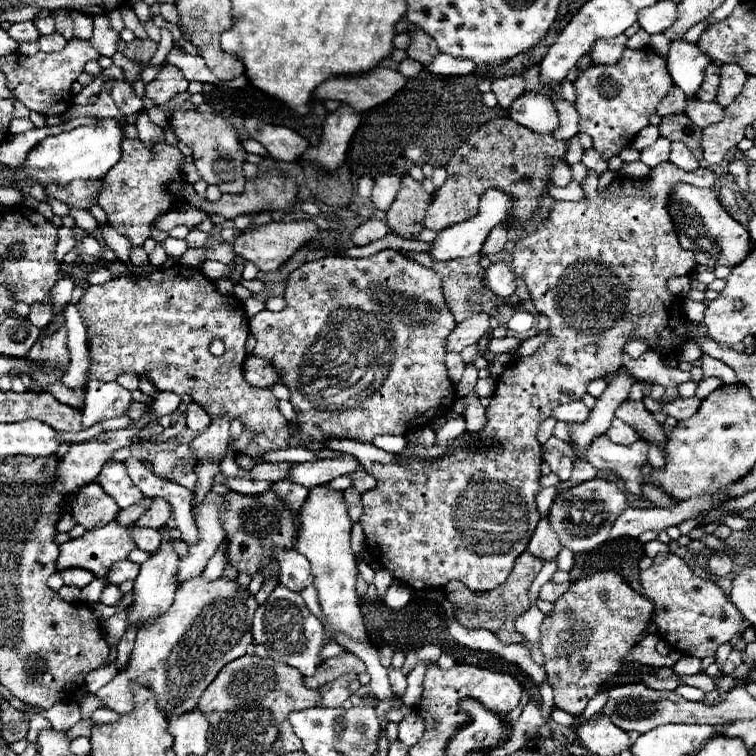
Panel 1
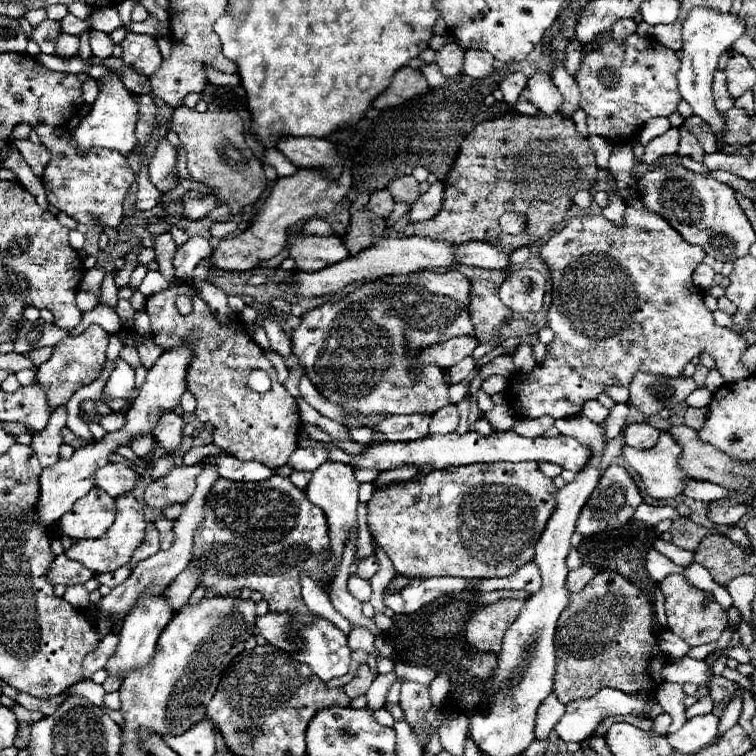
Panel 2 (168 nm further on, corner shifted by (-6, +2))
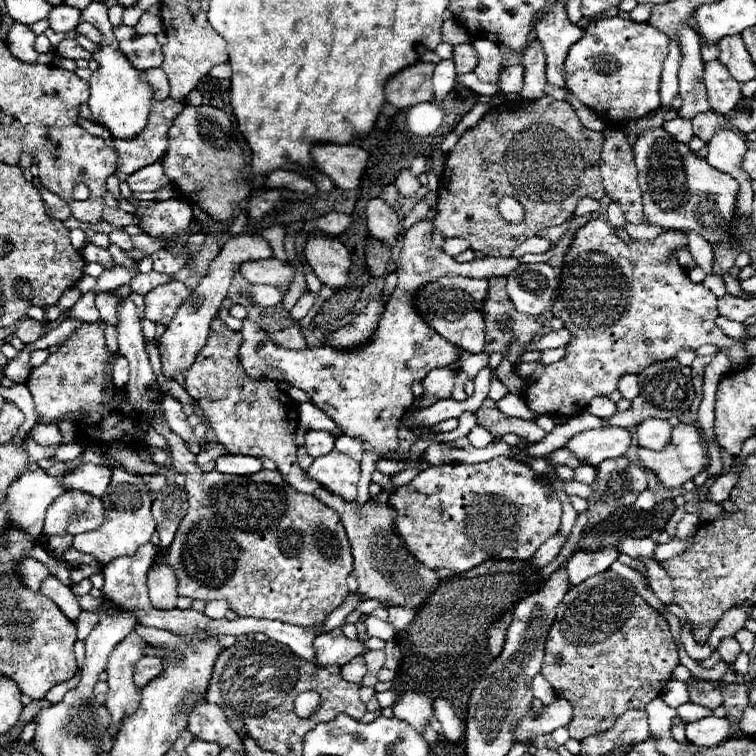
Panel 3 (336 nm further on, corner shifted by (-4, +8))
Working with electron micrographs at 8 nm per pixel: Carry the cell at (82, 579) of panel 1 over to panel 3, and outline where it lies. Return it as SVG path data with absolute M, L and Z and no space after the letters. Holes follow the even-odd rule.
M29 557L29 559L25 559L25 563L21 563L21 575L23 575L23 579L25 579L25 585L27 585L29 589L37 591L37 589L41 587L41 583L43 583L47 577L51 577L53 573L49 571L49 567L47 567L45 563Z

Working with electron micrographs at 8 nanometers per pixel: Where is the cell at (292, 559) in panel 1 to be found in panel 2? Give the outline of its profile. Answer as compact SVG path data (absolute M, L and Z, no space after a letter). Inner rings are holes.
M303 575L303 579L301 579L301 595L303 595L303 599L305 599L305 605L307 605L313 613L317 613L319 617L329 619L329 621L331 621L337 629L341 629L345 635L351 633L353 627L351 627L349 619L345 619L343 615L339 615L339 613L333 609L327 591L323 591L319 585L315 585L315 581L313 581L309 575Z

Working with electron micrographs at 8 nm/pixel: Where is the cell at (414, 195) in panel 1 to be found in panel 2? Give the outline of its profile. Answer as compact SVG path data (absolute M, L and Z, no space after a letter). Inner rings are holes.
M403 175L403 177L395 179L387 189L393 195L393 199L407 201L409 205L413 205L419 197L419 183L415 181L413 175Z

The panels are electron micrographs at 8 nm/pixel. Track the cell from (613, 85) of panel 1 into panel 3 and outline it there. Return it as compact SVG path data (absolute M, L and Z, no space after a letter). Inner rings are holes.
M597 19L591 21L585 29L585 35L569 49L565 59L567 71L567 89L589 109L593 109L599 117L603 117L611 125L623 125L629 119L643 117L661 107L659 99L659 83L661 83L661 67L669 53L669 37L649 27L649 23L635 23L631 19Z

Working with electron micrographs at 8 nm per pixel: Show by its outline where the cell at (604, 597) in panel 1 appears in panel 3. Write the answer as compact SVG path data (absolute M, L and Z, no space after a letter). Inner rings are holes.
M607 569L589 577L581 585L571 587L563 597L547 635L541 675L553 685L557 697L565 697L573 703L575 711L573 721L569 723L569 735L577 741L583 741L589 735L609 731L621 713L643 709L651 699L659 697L677 665L679 653L669 633L667 621L635 591L627 579Z

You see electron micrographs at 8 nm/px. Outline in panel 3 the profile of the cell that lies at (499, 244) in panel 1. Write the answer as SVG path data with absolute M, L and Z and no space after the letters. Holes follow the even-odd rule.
M459 237L445 239L445 243L443 243L443 251L445 251L447 255L451 255L451 257L457 257L459 253L463 253L463 251L467 251L467 249L471 249L471 245L469 245L465 239L459 239Z

